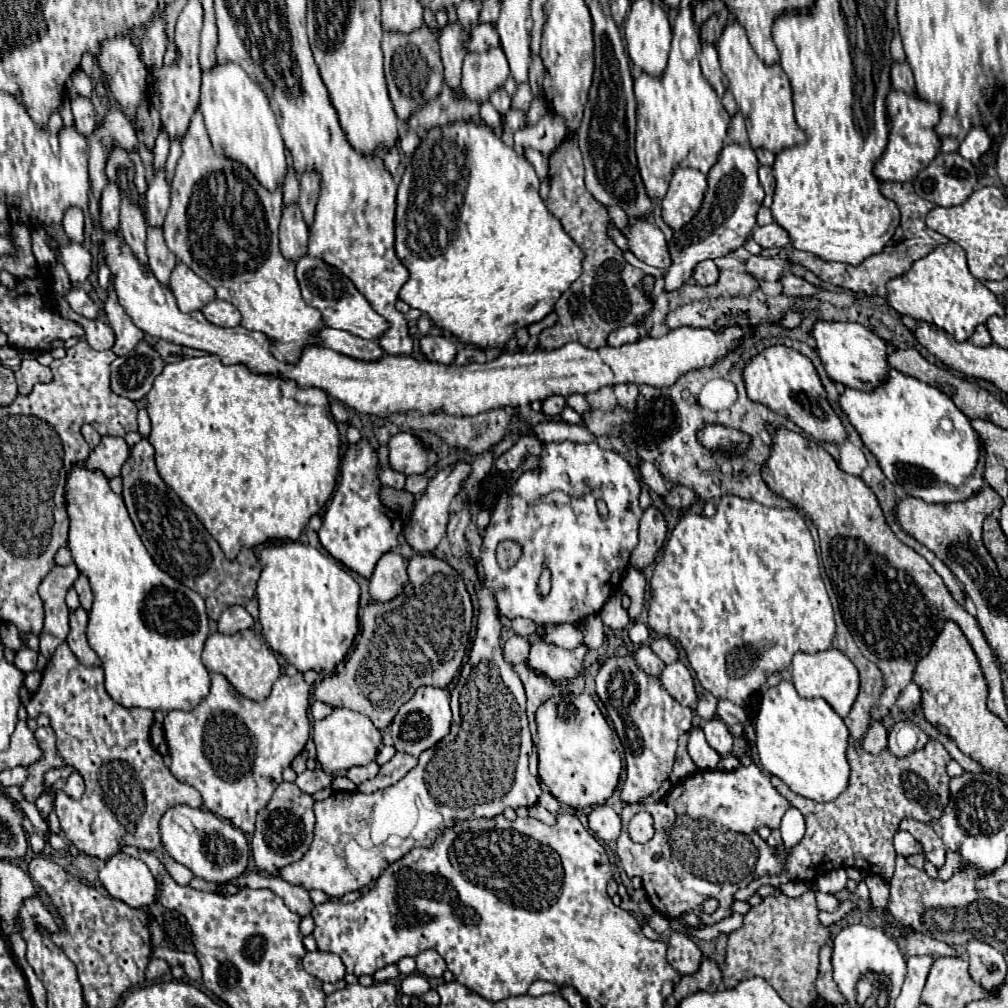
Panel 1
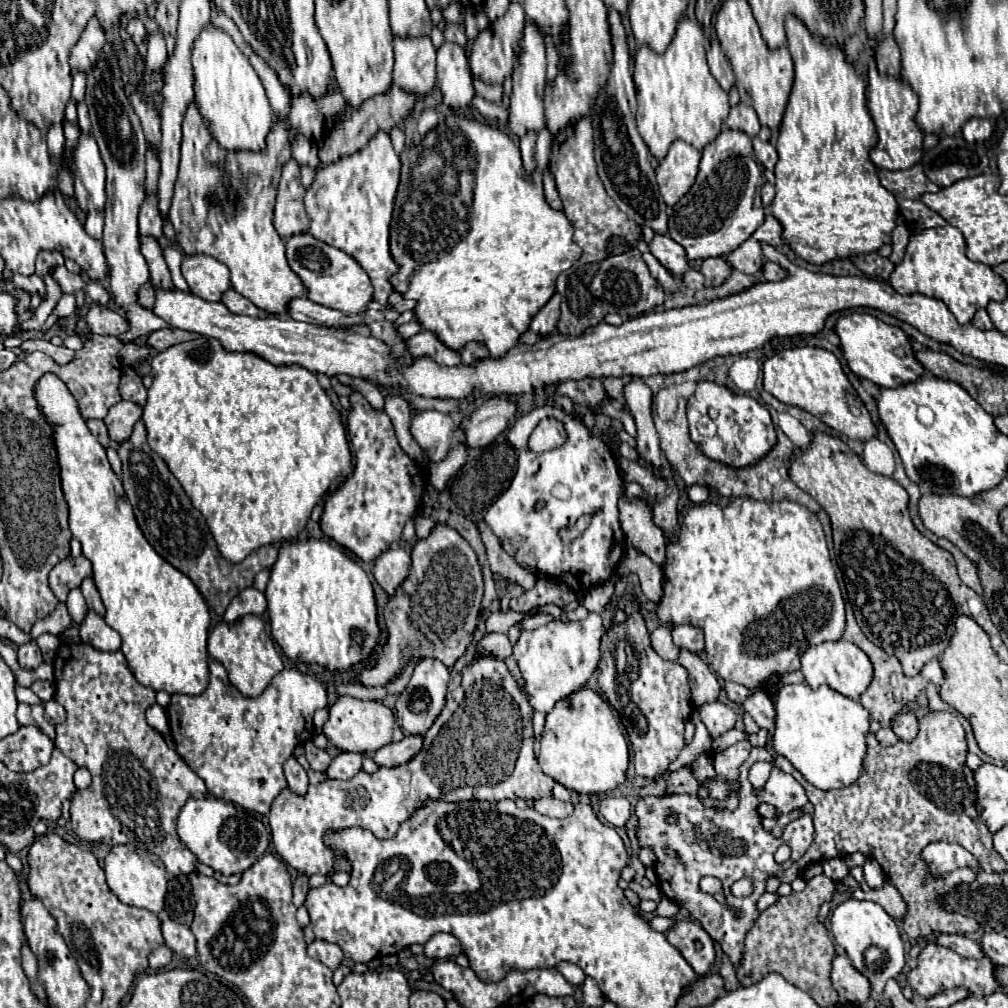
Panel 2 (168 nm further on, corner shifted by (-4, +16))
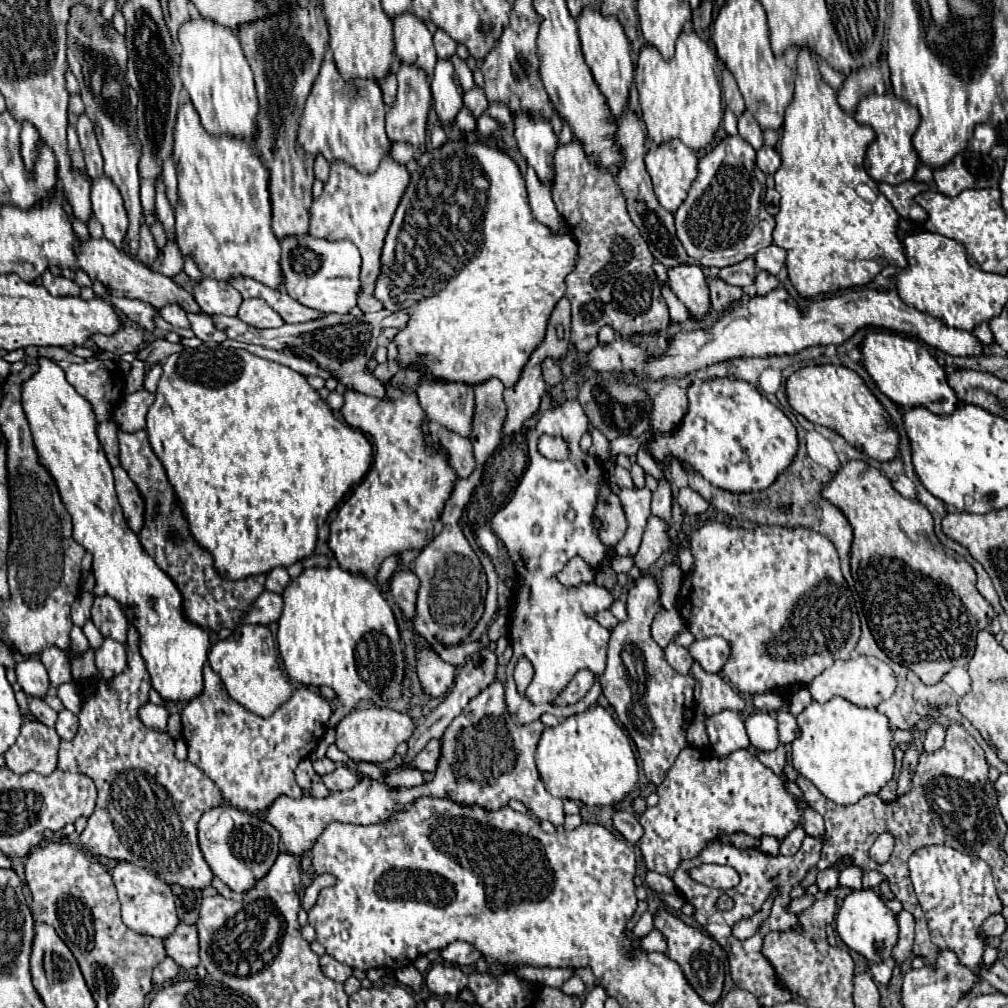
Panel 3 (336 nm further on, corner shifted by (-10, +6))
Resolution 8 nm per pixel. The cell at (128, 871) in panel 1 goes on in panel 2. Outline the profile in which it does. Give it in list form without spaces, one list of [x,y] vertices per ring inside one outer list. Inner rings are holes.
[[[118,844],[118,846],[112,846],[112,850],[104,858],[104,870],[106,870],[108,886],[118,896],[120,902],[136,908],[146,908],[154,914],[162,912],[168,878],[166,878],[166,868],[158,856],[150,852],[140,852],[130,844]]]

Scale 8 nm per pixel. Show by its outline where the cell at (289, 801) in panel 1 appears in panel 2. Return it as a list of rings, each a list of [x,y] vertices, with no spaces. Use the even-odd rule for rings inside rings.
[[[296,758],[286,760],[286,764],[284,764],[284,776],[286,776],[288,788],[290,788],[294,794],[304,796],[304,794],[308,792],[308,774],[306,774],[306,770],[296,762]]]

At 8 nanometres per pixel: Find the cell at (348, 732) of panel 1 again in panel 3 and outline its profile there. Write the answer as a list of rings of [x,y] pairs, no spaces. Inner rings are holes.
[[[356,708],[346,714],[336,726],[336,746],[346,752],[356,762],[376,762],[382,764],[390,760],[400,742],[406,742],[414,732],[414,722],[406,712],[396,712],[392,708]]]

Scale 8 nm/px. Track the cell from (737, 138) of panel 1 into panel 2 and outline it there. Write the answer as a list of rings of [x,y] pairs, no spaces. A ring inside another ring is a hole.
[[[742,102],[730,110],[730,116],[726,118],[726,126],[732,130],[742,130],[752,138],[760,132],[760,122],[758,122],[754,108]]]

